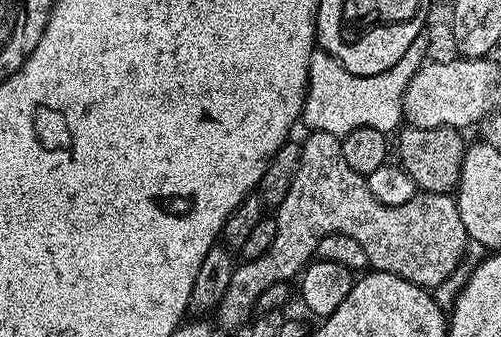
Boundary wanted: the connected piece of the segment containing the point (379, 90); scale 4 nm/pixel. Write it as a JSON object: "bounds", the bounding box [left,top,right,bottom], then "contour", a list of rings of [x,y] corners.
{"bounds":[301,32,429,138],"contour":[[[423,32],[416,36],[416,40],[412,40],[408,52],[404,52],[402,59],[397,64],[392,64],[388,72],[380,72],[380,76],[356,76],[348,72],[348,68],[344,68],[344,64],[340,64],[340,60],[333,58],[327,50],[316,48],[308,64],[308,84],[306,99],[302,105],[301,125],[303,127],[306,125],[307,131],[328,132],[337,138],[343,138],[356,128],[397,131],[404,122],[402,117],[404,92],[412,76],[416,76],[423,62],[427,61],[429,54],[426,53],[429,50],[429,33]]]}

